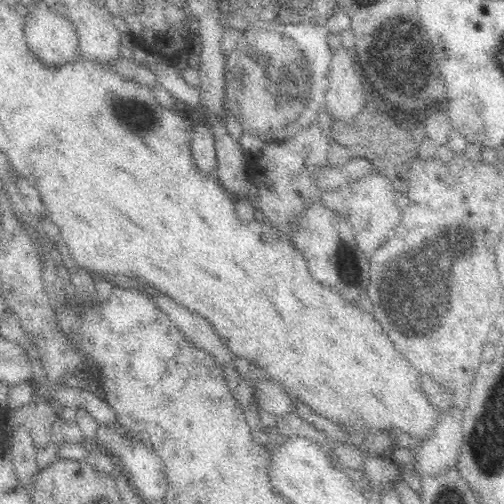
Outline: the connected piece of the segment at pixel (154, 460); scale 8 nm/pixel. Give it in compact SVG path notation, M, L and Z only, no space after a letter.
M104 426L99 428L92 446L107 452L118 461L118 464L122 465L123 472L129 475L130 483L142 501L152 503L165 498L166 490L168 490L166 468L163 466L161 458L150 447L139 440L124 439L118 433L114 433L112 429Z

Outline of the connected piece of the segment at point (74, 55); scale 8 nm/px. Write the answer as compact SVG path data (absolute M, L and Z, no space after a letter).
M44 2L28 6L29 15L24 18L24 36L28 38L28 46L32 54L39 60L50 66L63 66L64 64L74 63L80 58L79 40L74 25L67 16L50 10Z

